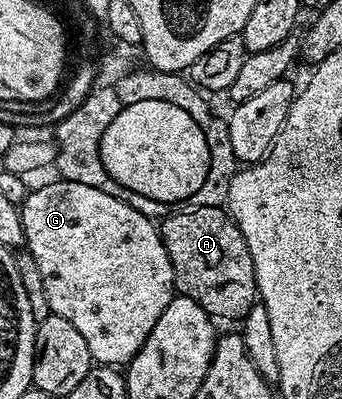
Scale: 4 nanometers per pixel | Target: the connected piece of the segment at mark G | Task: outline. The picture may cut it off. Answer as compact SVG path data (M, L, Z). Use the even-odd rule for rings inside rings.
M72 178L55 179L51 184L42 184L35 192L28 193L26 201L20 204L22 232L27 247L30 246L30 256L38 267L46 300L55 317L72 322L72 326L84 334L91 361L125 366L142 349L152 326L156 326L160 314L175 295L172 262L162 245L156 224L144 213L137 212L133 203L126 203ZM114 240L118 240L118 253L110 257L114 252Z

